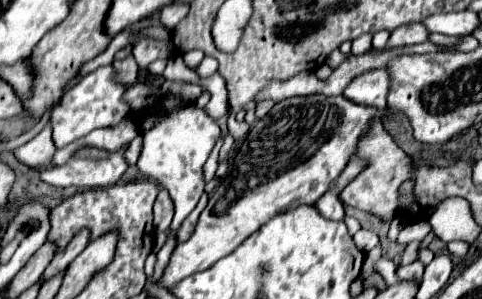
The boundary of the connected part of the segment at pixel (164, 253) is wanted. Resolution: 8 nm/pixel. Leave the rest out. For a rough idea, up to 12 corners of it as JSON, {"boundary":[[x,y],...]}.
{"boundary":[[194,105],[158,111],[138,169],[174,201],[162,279],[176,229],[204,193],[202,165],[220,127]]}

